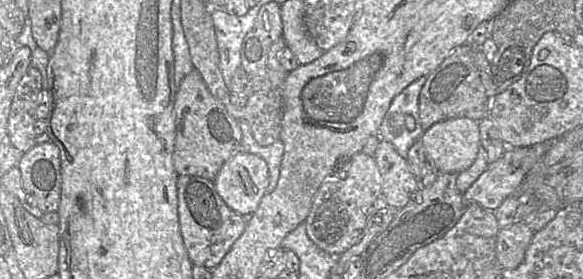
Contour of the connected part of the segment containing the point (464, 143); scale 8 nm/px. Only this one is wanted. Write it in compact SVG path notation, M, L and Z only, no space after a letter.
M451 118L433 124L424 130L421 141L426 160L433 163L439 173L461 173L475 161L480 143L478 122L470 118Z

